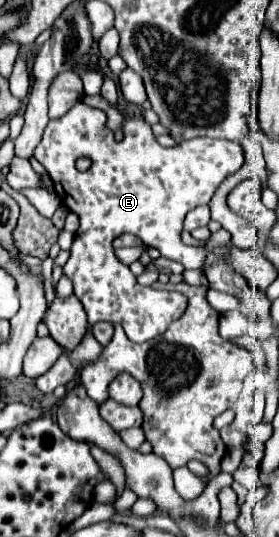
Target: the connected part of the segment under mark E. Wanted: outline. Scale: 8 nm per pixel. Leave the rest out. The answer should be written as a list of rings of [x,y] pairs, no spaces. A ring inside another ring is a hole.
[[[77,102],[65,116],[51,120],[47,124],[45,134],[39,146],[35,148],[33,156],[45,166],[47,174],[51,176],[55,184],[55,194],[59,196],[61,204],[65,204],[71,212],[79,216],[81,226],[75,234],[75,240],[71,246],[71,258],[63,266],[63,272],[73,282],[73,292],[81,300],[87,312],[89,324],[95,324],[99,320],[119,322],[127,338],[131,342],[141,344],[163,334],[163,330],[167,330],[167,326],[175,322],[175,318],[183,316],[183,310],[187,310],[187,298],[179,292],[153,290],[147,286],[139,286],[129,266],[121,264],[115,258],[115,252],[111,246],[113,238],[117,238],[123,232],[129,232],[141,238],[145,244],[159,248],[163,256],[183,264],[183,268],[187,270],[203,268],[205,256],[207,256],[205,250],[197,246],[187,246],[181,240],[185,214],[193,210],[195,206],[209,204],[209,200],[213,198],[221,182],[243,166],[245,154],[243,154],[241,142],[229,142],[221,138],[193,138],[193,140],[179,142],[173,148],[163,148],[157,144],[151,132],[151,126],[145,120],[137,120],[137,118],[127,120],[123,124],[123,138],[115,140],[113,132],[105,126],[105,122],[107,122],[107,114],[103,110],[91,108],[85,102]],[[79,158],[89,158],[91,168],[85,172],[79,172],[75,166]]]

